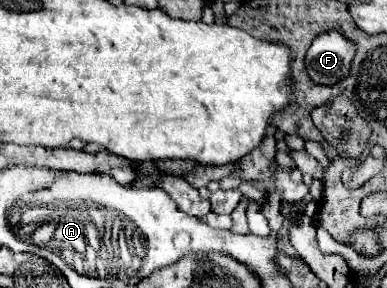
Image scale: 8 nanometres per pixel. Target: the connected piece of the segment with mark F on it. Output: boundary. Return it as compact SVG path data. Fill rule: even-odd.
M336 31L318 35L306 53L306 71L318 85L334 85L350 71L354 45Z

